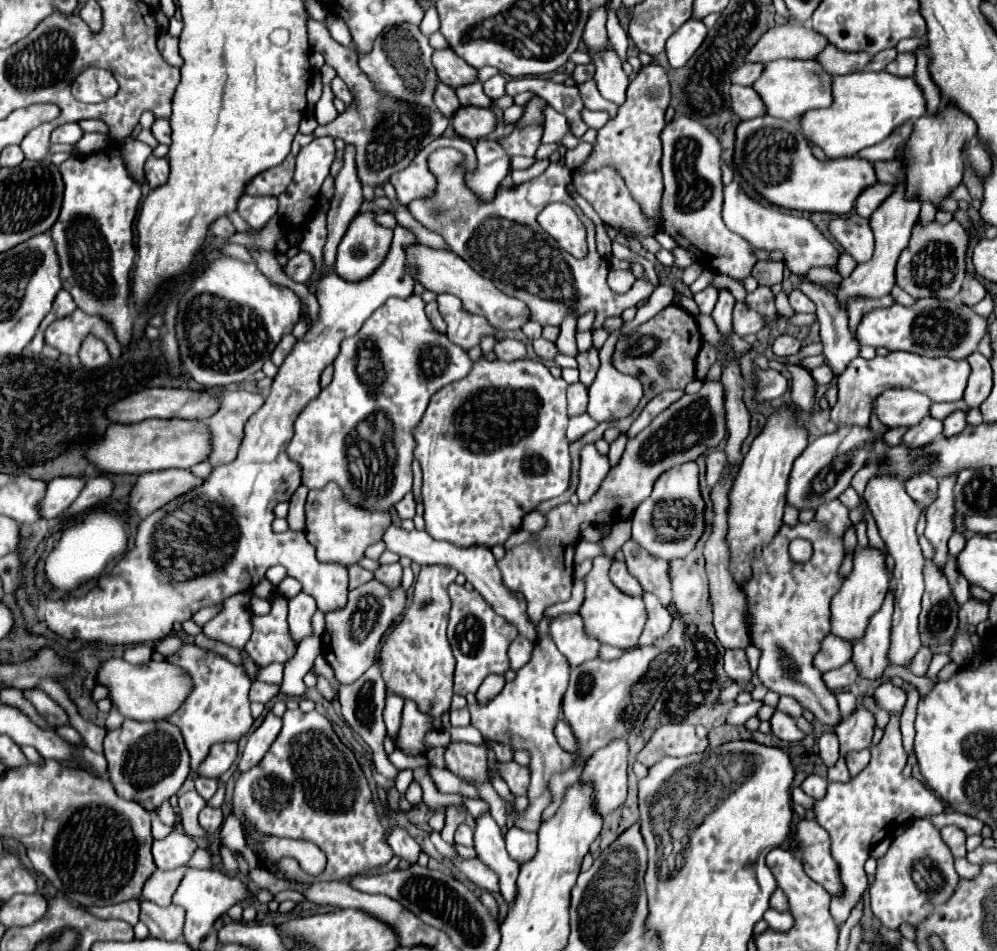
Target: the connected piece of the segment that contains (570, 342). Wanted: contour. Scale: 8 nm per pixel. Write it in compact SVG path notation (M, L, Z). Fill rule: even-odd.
M569 314L563 324L561 324L561 332L559 338L555 340L558 351L573 357L578 354L577 342L575 342L575 316Z

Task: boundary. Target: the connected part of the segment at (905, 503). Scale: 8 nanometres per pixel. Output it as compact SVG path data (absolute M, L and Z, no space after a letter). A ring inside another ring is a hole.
M873 476L867 484L865 500L869 504L869 510L875 518L875 522L877 522L879 534L887 544L887 554L891 554L895 560L893 576L897 582L897 590L895 590L895 614L893 614L889 660L895 666L905 666L913 660L913 656L921 648L919 630L917 630L919 620L917 618L921 612L921 596L925 590L925 580L923 580L925 556L921 552L917 534L915 534L915 524L919 520L921 508L917 506L917 502L913 502L907 496L903 482L899 482L897 478L889 478L889 476Z

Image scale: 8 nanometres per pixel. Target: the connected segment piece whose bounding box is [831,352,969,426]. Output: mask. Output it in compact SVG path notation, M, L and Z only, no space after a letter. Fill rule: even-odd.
M889 352L887 356L875 356L873 360L857 356L837 378L839 400L831 410L831 418L839 426L843 424L867 426L875 398L889 388L911 388L921 394L927 394L933 402L957 402L963 398L967 376L969 376L969 364L965 360L923 358L907 352Z

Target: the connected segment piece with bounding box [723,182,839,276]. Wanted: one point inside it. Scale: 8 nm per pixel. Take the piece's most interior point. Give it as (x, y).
(767, 227)

